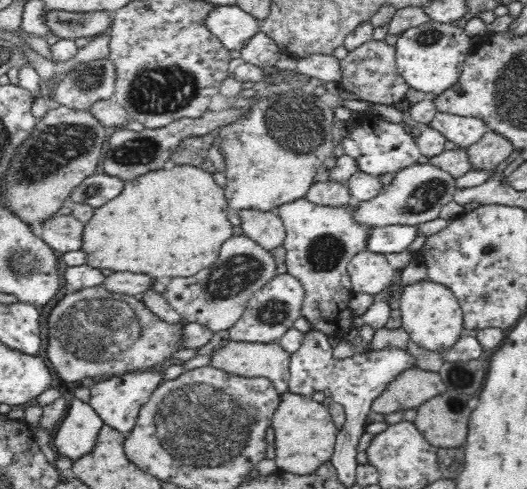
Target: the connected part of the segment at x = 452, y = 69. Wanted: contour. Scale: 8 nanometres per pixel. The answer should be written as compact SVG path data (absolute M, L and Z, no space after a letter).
M433 20L404 31L394 46L399 74L409 88L435 96L449 91L459 81L465 59L473 51L472 37L464 29Z

